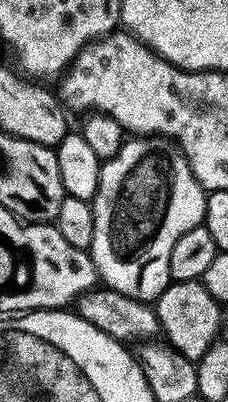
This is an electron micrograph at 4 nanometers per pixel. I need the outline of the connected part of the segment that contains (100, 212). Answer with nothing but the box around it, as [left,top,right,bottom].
[90,141,208,304]

